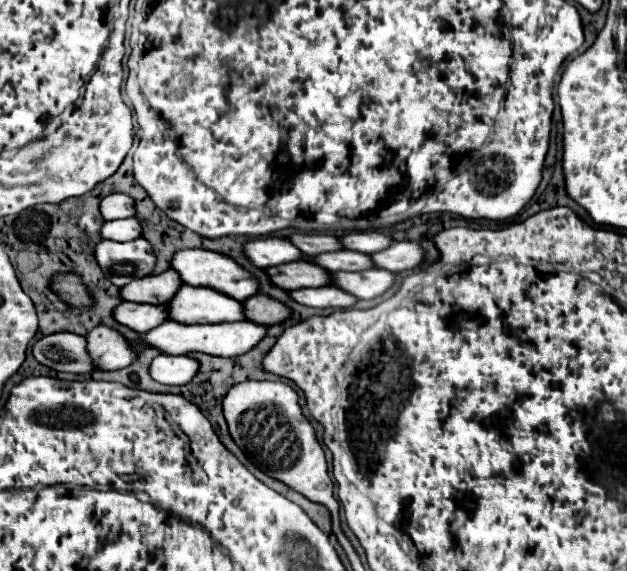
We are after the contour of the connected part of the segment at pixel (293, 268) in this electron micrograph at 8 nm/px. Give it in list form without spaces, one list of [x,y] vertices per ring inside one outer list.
[[[303,260],[267,268],[267,276],[271,284],[283,290],[327,286],[327,272],[323,272],[323,268],[315,268],[315,264],[303,264]]]

